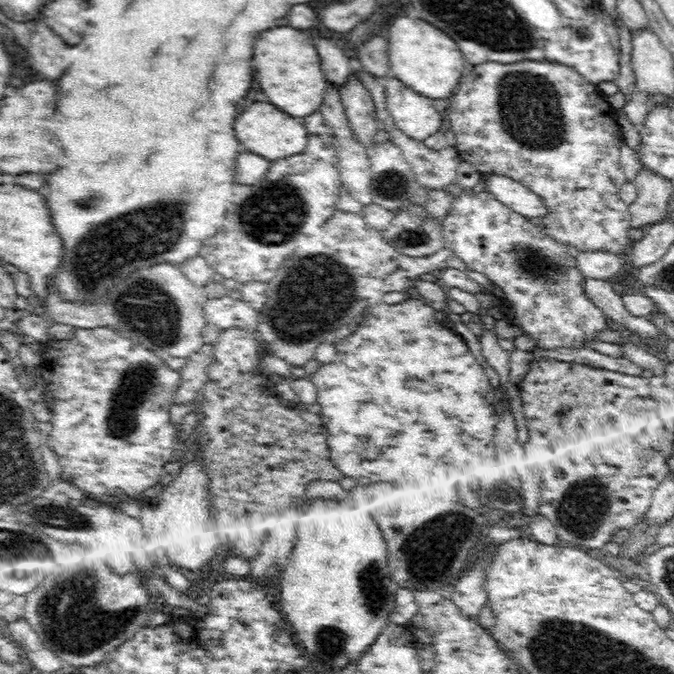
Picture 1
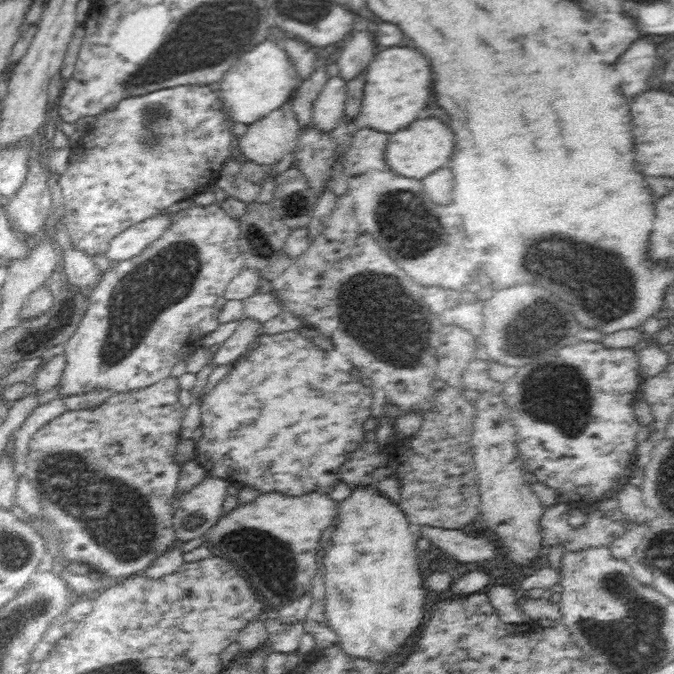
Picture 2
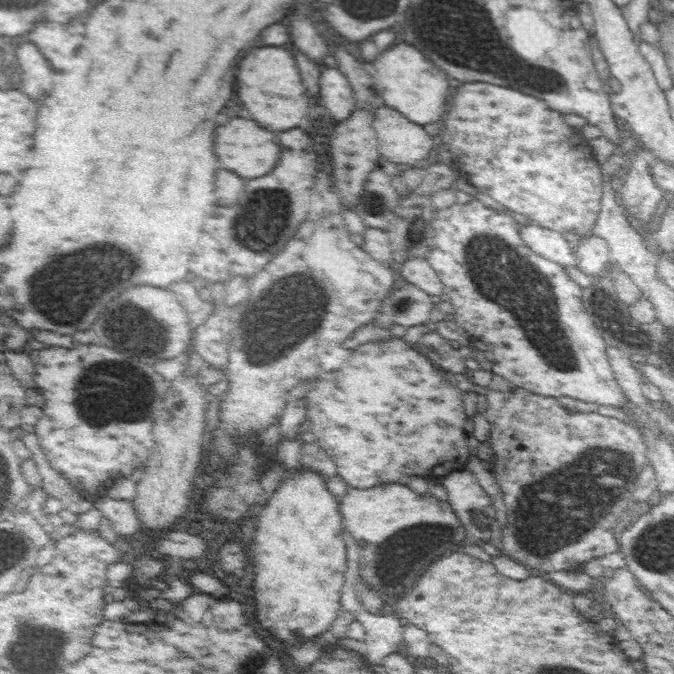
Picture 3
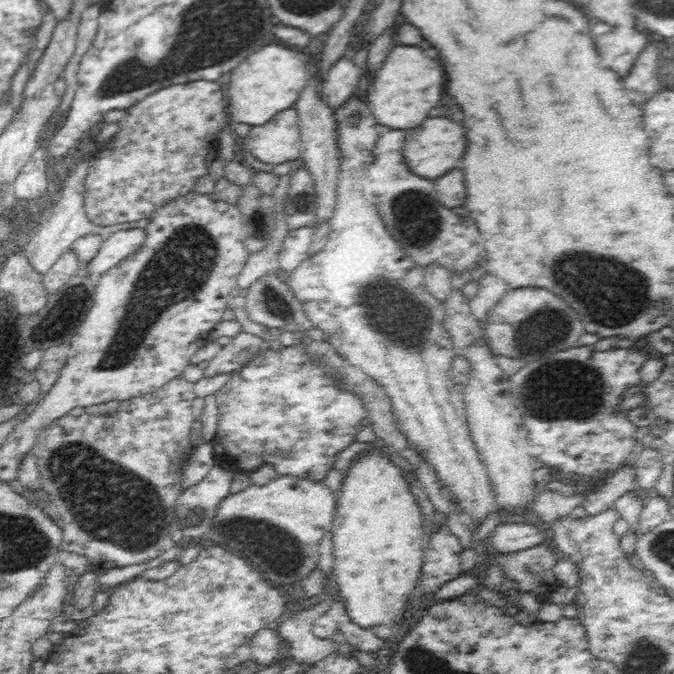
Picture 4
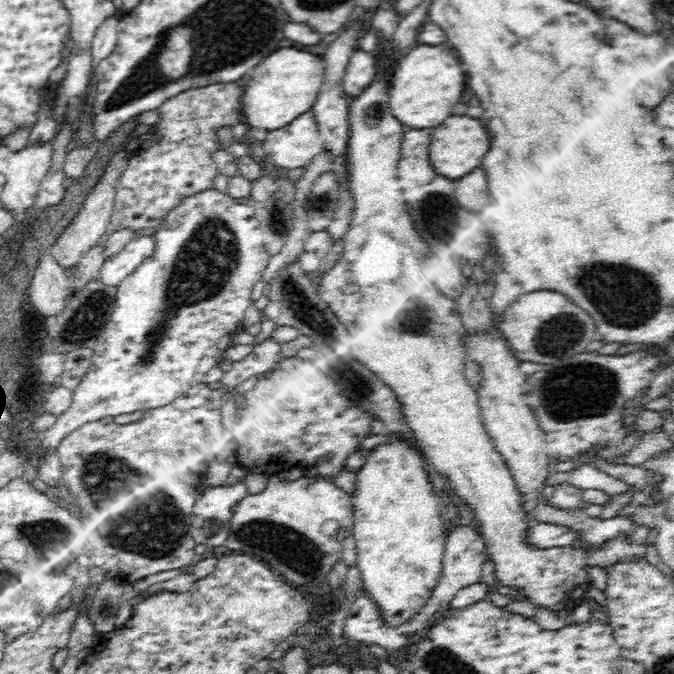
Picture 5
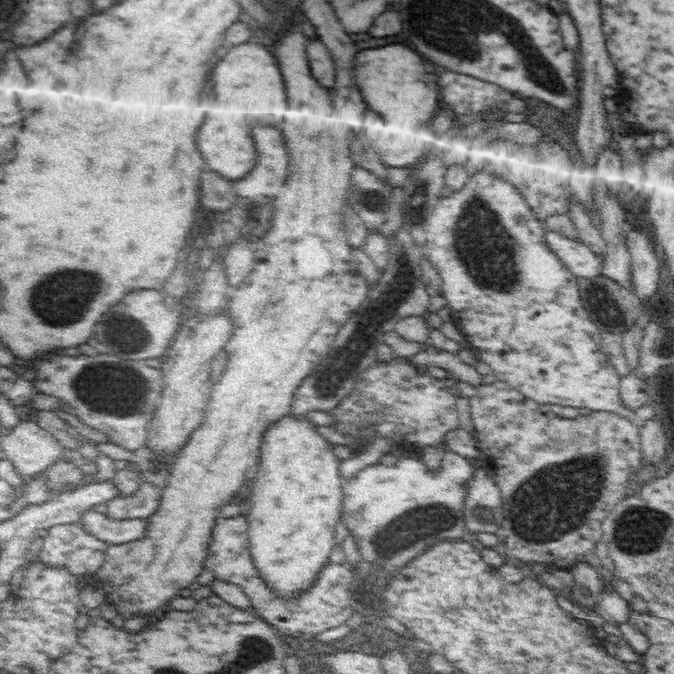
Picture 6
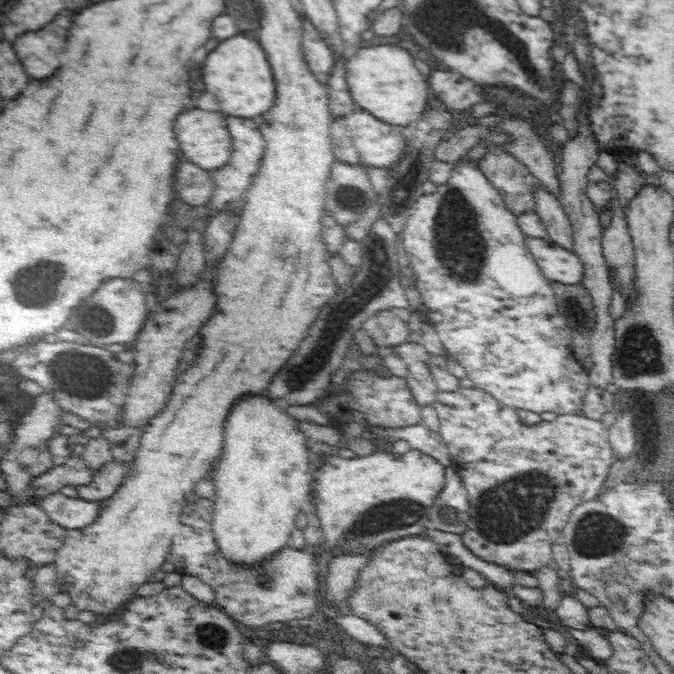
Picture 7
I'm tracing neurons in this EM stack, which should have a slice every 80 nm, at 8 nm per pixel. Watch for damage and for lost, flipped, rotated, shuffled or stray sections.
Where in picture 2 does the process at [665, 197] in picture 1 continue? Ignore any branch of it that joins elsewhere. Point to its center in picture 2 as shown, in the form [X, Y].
[28, 210]

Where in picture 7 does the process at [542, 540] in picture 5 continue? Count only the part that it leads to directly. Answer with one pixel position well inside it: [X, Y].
[70, 513]

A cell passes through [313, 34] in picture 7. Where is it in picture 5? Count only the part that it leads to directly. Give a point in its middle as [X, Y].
[359, 71]

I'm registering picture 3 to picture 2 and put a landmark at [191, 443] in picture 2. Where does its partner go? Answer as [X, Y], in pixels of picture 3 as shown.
[482, 443]

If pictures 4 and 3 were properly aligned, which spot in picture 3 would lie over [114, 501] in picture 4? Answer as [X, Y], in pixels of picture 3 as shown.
[559, 501]

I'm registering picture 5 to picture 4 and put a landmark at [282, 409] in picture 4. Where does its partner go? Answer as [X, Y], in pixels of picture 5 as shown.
[296, 418]

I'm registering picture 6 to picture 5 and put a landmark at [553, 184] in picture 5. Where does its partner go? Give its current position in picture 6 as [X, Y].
[132, 184]

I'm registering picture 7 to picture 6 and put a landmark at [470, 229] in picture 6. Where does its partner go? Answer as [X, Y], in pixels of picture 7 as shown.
[450, 231]

